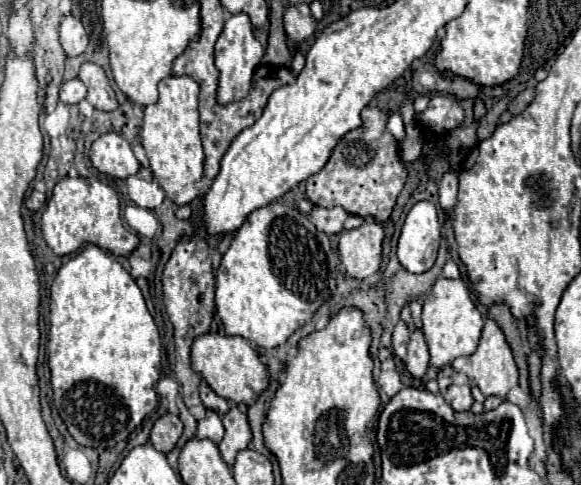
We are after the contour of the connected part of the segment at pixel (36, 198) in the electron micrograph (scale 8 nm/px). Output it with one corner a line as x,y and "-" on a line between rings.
33,190
33,192
29,194
29,198
25,200
25,206
27,206
31,212
37,212
43,204
45,204
45,194
41,194
41,192
37,192
37,190

